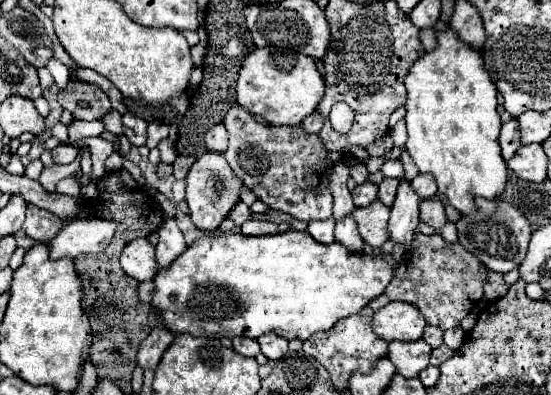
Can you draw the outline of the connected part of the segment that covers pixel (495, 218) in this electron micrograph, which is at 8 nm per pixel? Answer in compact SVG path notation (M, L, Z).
M475 198L477 212L475 214L461 214L461 218L455 222L457 234L459 234L459 244L467 248L473 256L477 256L487 268L493 272L511 272L517 268L525 254L527 254L527 244L531 238L531 224L525 220L517 208L507 204L505 200L485 200L485 198Z

